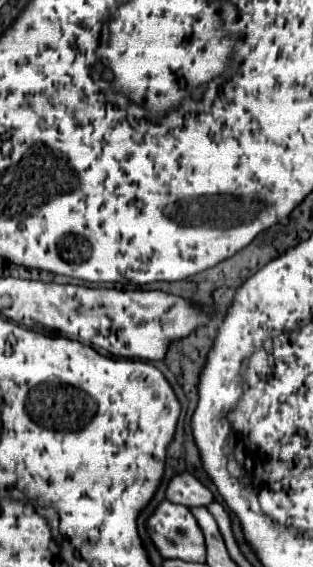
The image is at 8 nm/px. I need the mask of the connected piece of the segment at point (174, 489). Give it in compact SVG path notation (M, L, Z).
M190 473L176 475L168 485L166 497L168 501L180 503L186 507L208 507L210 503L214 503L212 491Z

